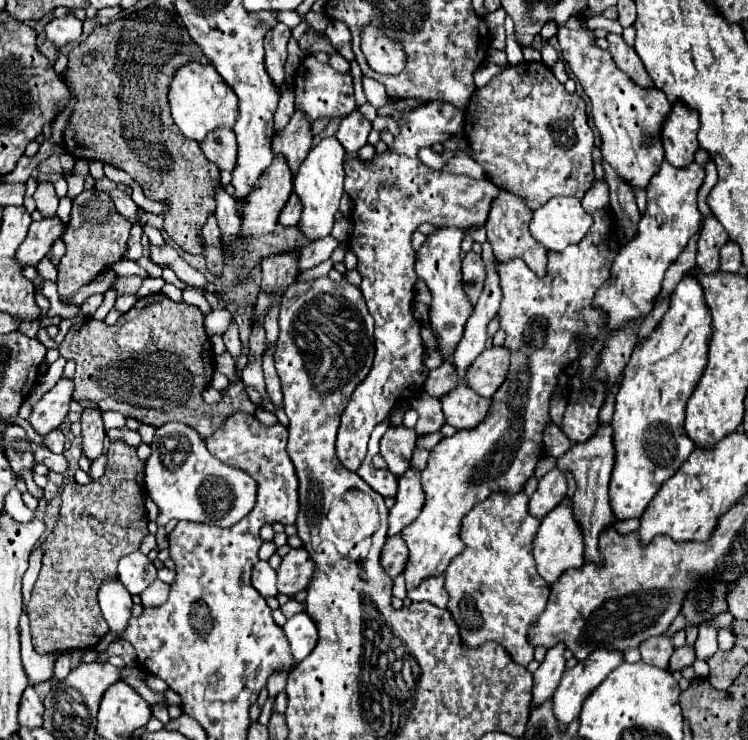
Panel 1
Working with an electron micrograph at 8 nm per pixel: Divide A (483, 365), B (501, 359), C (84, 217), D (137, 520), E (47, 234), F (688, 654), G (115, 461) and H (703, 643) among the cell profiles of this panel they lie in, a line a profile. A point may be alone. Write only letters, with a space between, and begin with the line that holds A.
A B
C
D G
E
F
H

